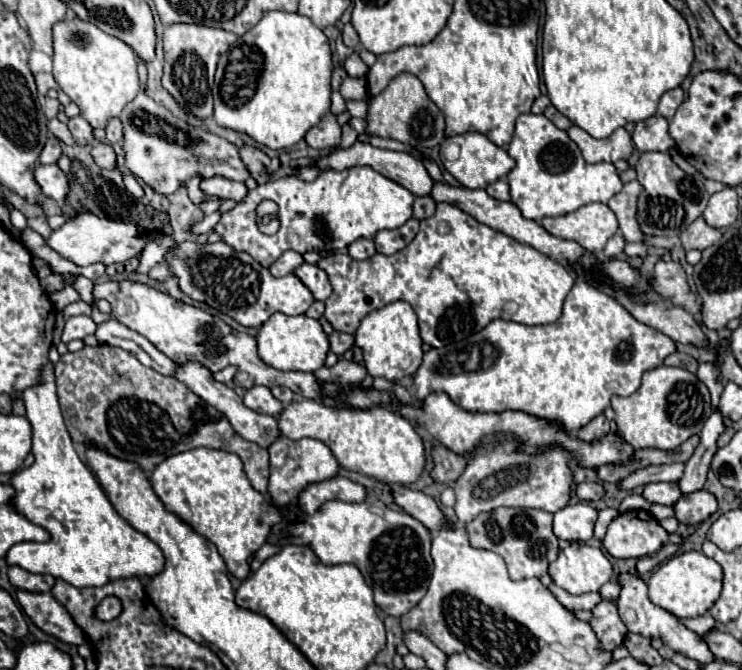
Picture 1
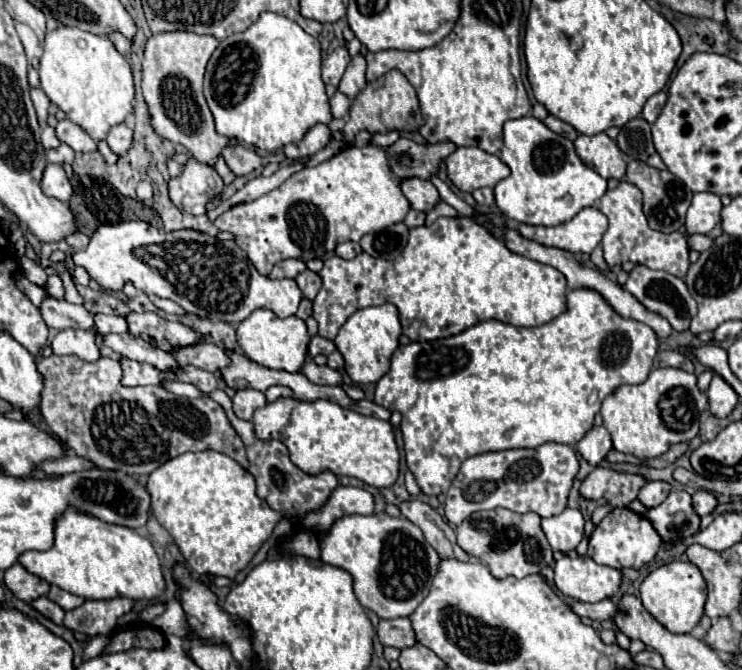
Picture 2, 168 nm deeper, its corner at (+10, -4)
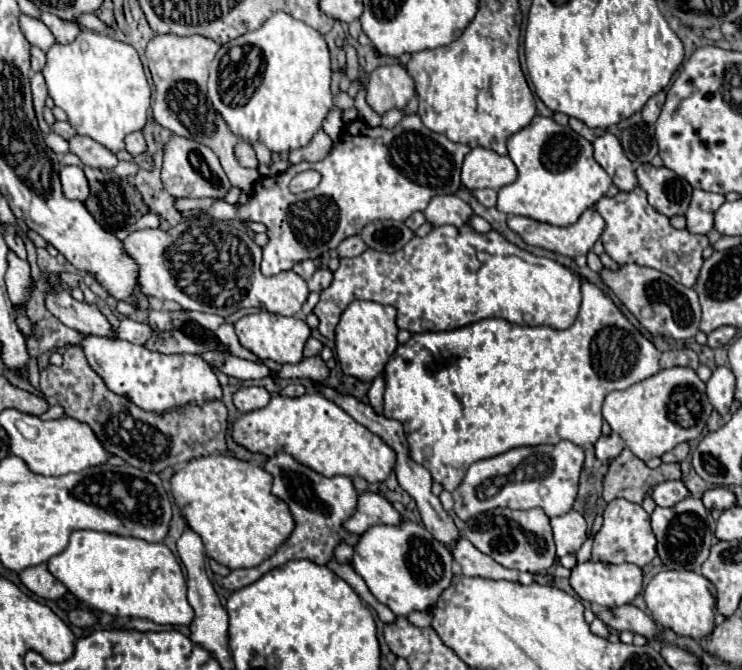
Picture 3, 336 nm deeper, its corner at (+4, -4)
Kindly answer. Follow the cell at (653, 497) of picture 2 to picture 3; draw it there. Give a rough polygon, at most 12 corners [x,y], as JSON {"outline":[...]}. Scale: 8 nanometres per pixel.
{"outline":[[681,480],[657,484],[651,498],[657,506],[675,506],[689,496]]}

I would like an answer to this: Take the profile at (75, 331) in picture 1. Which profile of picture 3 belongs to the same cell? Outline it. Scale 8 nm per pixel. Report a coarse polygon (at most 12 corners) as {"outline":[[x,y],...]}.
{"outline":[[125,340],[79,344],[107,388],[143,410],[221,398],[213,368]]}

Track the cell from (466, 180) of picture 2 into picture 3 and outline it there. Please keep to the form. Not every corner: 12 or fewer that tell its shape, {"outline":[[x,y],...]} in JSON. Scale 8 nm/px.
{"outline":[[473,148],[461,182],[469,190],[511,184],[517,168],[509,156]]}

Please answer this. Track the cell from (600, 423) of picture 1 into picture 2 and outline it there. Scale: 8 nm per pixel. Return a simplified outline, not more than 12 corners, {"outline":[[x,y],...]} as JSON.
{"outline":[[593,428],[575,444],[591,466],[613,450],[609,430]]}

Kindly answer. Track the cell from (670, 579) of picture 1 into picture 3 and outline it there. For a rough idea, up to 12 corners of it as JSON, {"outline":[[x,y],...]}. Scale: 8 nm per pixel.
{"outline":[[659,572],[643,590],[661,628],[701,640],[715,626],[711,582]]}

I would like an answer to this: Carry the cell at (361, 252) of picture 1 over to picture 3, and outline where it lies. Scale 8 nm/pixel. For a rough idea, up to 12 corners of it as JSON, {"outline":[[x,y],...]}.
{"outline":[[359,236],[337,246],[341,258],[361,256],[367,246]]}

